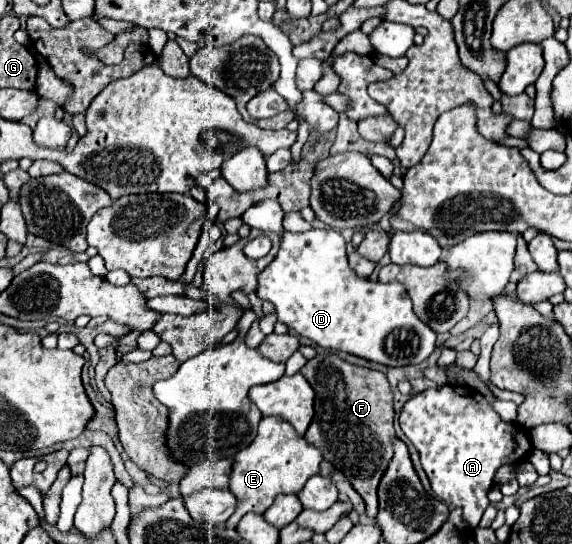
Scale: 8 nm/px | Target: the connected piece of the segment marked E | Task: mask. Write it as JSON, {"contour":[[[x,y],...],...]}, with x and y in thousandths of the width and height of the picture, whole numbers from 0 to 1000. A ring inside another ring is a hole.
{"contour":[[[458,768],[448,809],[413,838],[402,875],[402,901],[416,915],[416,930],[413,941],[399,952],[395,967],[413,971],[420,952],[434,941],[458,945],[486,908],[521,908],[524,897],[531,897],[535,882],[559,868],[559,849],[563,831],[549,816],[538,816],[528,801],[521,801],[497,768]]]}

